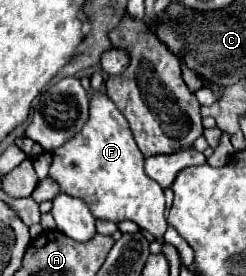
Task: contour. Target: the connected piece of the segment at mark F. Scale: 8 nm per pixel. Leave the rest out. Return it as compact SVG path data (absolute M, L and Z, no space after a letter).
M97 93L91 99L87 125L71 141L53 151L49 177L61 185L63 193L83 199L95 219L107 219L113 223L129 219L157 239L167 231L167 221L163 217L163 189L145 175L143 153L133 139L127 119L103 93Z

